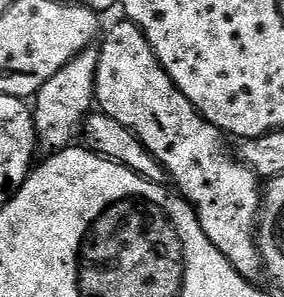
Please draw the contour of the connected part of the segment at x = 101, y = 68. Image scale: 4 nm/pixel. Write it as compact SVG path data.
M121 22L116 24L112 29L103 37L102 43L99 45L98 51L100 53L100 61L98 62L98 70L96 71L96 104L99 111L104 112L110 118L114 118L118 122L122 122L122 126L126 126L130 131L137 136L138 139L146 146L146 150L154 158L158 158L158 162L168 172L169 177L174 181L176 179L175 187L179 189L185 200L196 209L196 216L200 220L202 230L210 242L214 242L214 246L217 250L226 257L229 262L234 266L240 274L246 277L247 280L255 281L256 275L261 275L262 265L260 262L260 249L256 246L256 230L258 227L258 217L260 215L260 202L262 199L262 184L258 179L255 172L251 172L246 165L241 164L239 159L235 155L232 156L224 149L224 140L226 141L225 133L220 129L215 128L209 120L201 114L199 110L193 106L193 104L186 98L186 94L182 94L178 90L178 86L174 86L174 82L170 78L170 74L166 74L166 70L158 62L158 58L154 54L154 50L148 44L146 34L142 34L142 30L138 26L129 24L127 22Z

